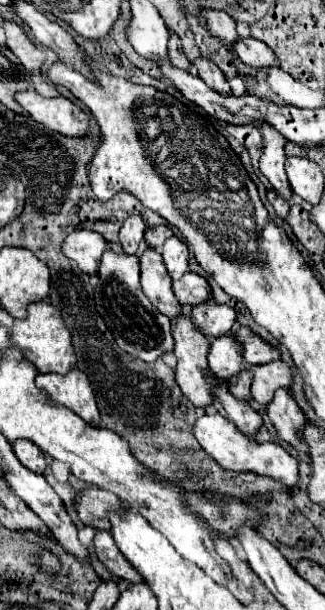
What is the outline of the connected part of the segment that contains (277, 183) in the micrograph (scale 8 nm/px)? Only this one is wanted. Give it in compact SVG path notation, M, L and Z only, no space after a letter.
M265 124L259 128L261 134L263 134L263 154L261 154L261 160L259 160L259 168L261 172L267 176L267 180L271 182L273 190L283 196L287 202L291 202L291 186L289 186L289 180L287 180L287 174L283 170L283 164L285 164L285 152L283 152L283 146L285 146L285 138L283 136L277 136L277 132L273 132L273 128L267 128Z

